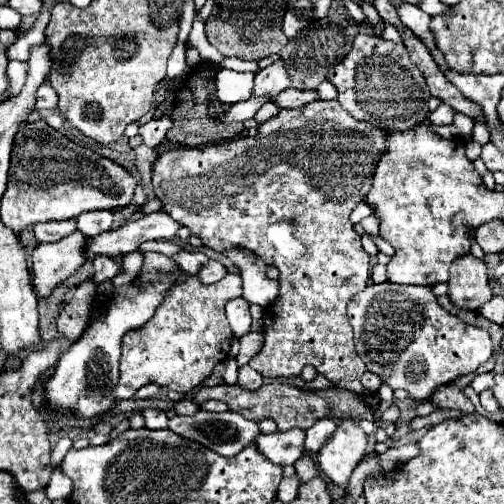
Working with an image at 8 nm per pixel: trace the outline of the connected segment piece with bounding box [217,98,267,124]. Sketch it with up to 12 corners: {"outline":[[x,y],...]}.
{"outline":[[249,98],[233,104],[217,118],[221,124],[247,122],[267,102]]}

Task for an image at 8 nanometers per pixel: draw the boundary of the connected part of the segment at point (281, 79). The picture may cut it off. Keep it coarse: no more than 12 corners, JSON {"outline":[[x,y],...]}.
{"outline":[[283,60],[255,76],[251,96],[275,100],[291,86]]}

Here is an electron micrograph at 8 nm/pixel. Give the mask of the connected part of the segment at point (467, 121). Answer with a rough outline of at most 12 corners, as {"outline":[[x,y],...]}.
{"outline":[[455,114],[453,126],[461,136],[473,132],[473,120]]}

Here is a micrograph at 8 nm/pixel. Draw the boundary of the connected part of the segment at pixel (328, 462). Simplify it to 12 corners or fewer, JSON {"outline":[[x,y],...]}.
{"outline":[[343,420],[317,464],[339,488],[367,454],[367,434]]}

